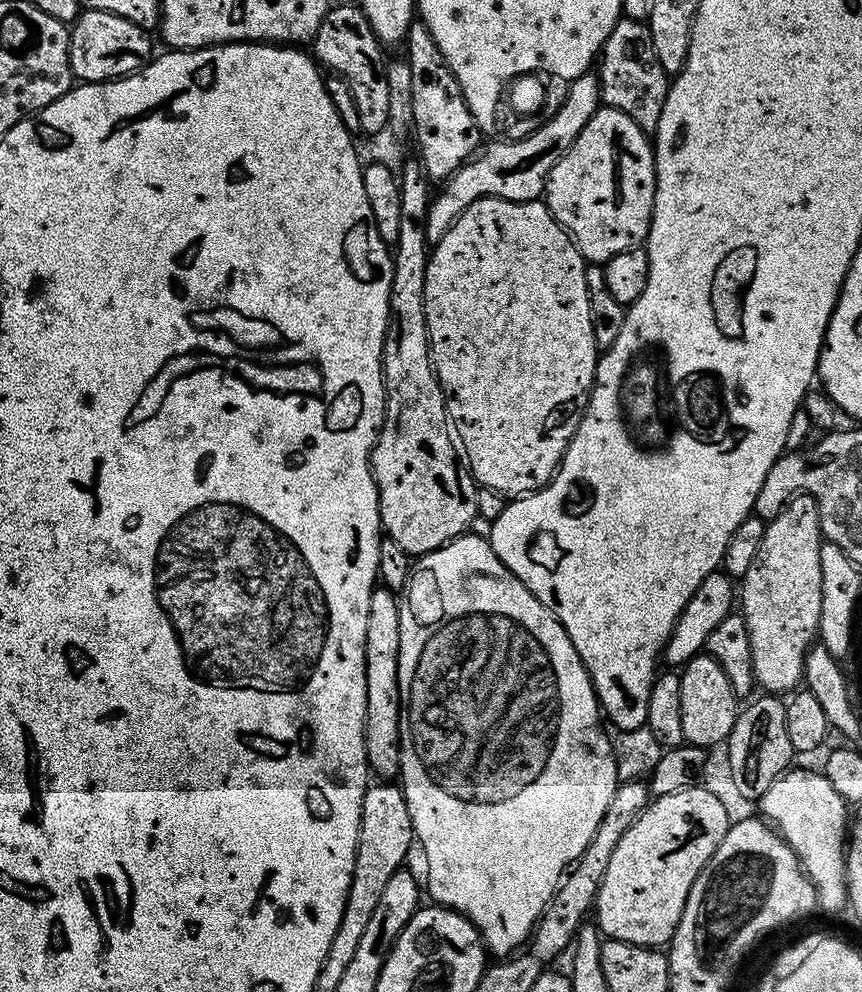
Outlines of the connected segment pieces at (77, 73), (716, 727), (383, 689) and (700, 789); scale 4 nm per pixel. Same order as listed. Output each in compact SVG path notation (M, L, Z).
M97 8L81 11L72 21L68 33L68 53L73 77L80 82L103 84L106 80L137 72L154 56L152 40L148 36L151 36L149 29L130 22L130 18L122 18Z
M710 655L695 656L693 660L683 665L680 672L680 685L682 686L682 734L685 741L695 748L705 750L715 749L717 744L725 743L736 725L738 697L734 694L734 686L730 686L729 680L726 679L722 666L718 666L718 662L714 662L714 658Z
M383 586L373 588L370 610L366 618L366 714L364 745L369 769L380 778L396 778L400 774L400 687L398 686L398 646L400 645L401 601L397 593Z
M704 786L682 788L679 792L675 792L674 794L655 797L655 799L644 807L642 814L634 822L634 826L630 826L630 830L626 830L626 834L622 834L618 846L614 846L614 854L610 858L610 866L606 866L606 878L602 878L602 886L596 895L594 923L597 929L609 940L630 942L631 944L637 944L643 948L668 946L672 940L672 936L675 934L675 928L682 918L683 907L686 906L687 895L690 894L690 888L694 885L694 878L698 878L698 874L706 866L706 862L710 862L714 850L718 850L723 836L728 832L728 828L729 823L726 818L725 807L718 802L715 791L708 789L707 792Z

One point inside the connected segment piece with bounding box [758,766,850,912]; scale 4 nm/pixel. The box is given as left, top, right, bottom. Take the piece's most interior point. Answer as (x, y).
(807, 812)

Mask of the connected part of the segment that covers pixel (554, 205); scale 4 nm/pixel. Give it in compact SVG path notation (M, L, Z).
M601 106L582 126L582 134L574 138L570 150L558 158L544 187L543 203L552 211L553 218L572 237L585 261L603 265L622 250L641 247L647 241L652 225L654 194L656 193L656 154L649 133L643 132L622 110Z

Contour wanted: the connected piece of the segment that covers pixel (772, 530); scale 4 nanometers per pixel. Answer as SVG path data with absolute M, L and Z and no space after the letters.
M807 494L794 496L774 519L767 521L762 546L758 546L754 563L739 581L738 608L750 634L754 678L765 693L788 694L801 683L804 659L820 630L821 547L820 511L816 499Z

